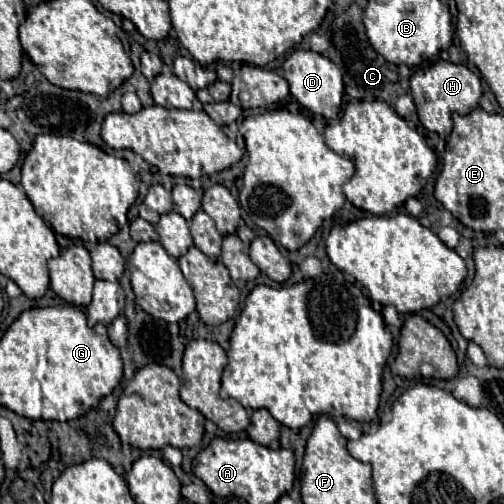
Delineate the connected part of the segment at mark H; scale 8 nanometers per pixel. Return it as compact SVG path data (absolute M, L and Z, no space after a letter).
M438 60L430 68L420 70L410 78L410 94L414 98L420 122L428 130L438 132L440 136L448 136L450 130L452 130L450 116L454 112L468 114L478 106L478 100L482 96L482 82L474 72L470 72L462 64L452 64L452 62L446 62L446 60Z

